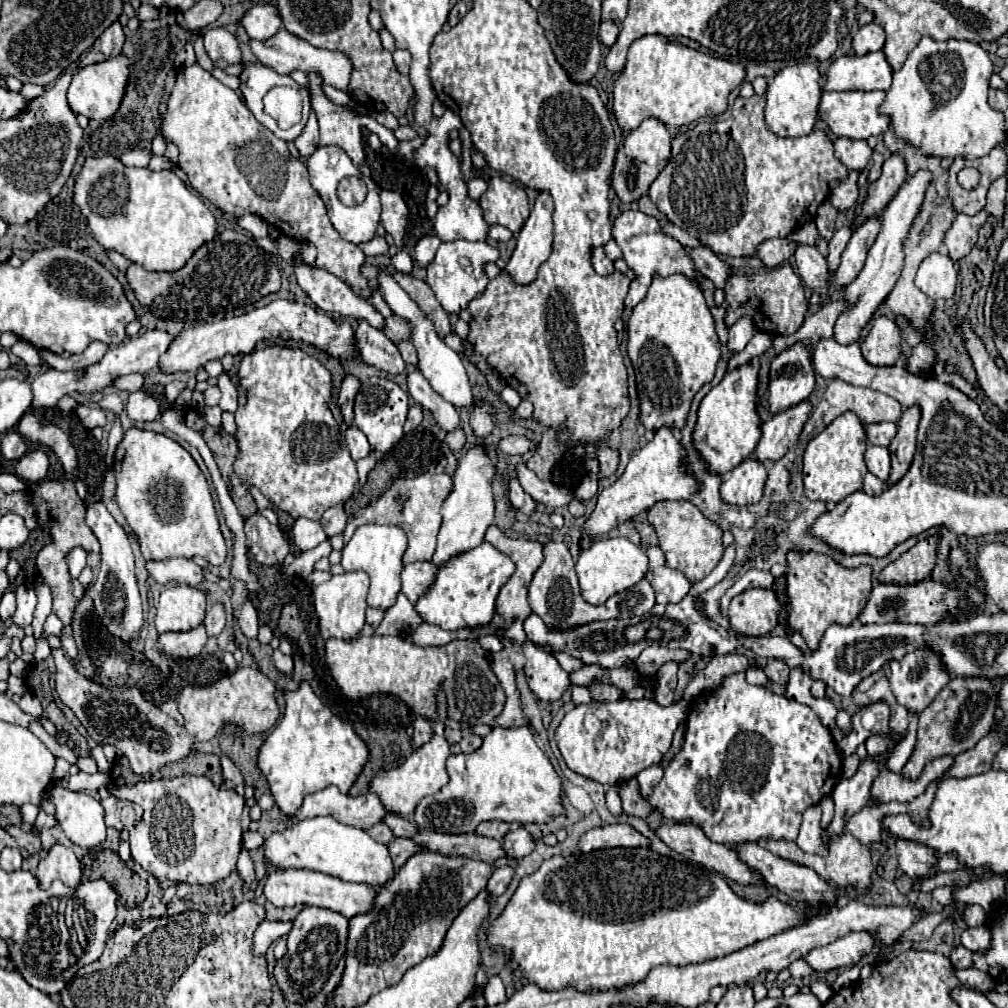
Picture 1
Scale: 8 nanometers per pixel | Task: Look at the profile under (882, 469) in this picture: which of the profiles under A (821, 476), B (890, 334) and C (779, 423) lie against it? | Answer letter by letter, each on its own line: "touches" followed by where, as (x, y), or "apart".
A: touches (863, 458)
B: apart
C: apart

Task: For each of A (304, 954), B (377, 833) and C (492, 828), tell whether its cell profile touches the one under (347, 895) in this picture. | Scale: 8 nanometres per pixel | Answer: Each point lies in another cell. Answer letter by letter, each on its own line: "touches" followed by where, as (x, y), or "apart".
A: touches (328, 909)
B: apart
C: apart

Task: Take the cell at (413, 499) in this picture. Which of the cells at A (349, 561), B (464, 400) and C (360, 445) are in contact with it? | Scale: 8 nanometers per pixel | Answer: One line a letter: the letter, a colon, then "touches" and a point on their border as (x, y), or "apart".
A: touches (385, 524)
B: apart
C: apart

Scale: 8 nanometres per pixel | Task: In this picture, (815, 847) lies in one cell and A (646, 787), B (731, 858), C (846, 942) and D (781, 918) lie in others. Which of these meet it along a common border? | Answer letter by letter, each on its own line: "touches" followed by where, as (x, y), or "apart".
A: apart
B: apart
C: apart
D: apart

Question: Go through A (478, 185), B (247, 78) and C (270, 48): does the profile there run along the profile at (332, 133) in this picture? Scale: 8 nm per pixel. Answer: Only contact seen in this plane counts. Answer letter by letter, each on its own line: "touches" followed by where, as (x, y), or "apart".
A: apart
B: touches (310, 97)
C: touches (318, 74)

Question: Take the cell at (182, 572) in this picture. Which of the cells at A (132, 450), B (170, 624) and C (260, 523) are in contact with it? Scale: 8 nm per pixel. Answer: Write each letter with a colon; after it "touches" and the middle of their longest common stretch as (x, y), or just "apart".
A: touches (169, 558)
B: touches (186, 584)
C: apart

